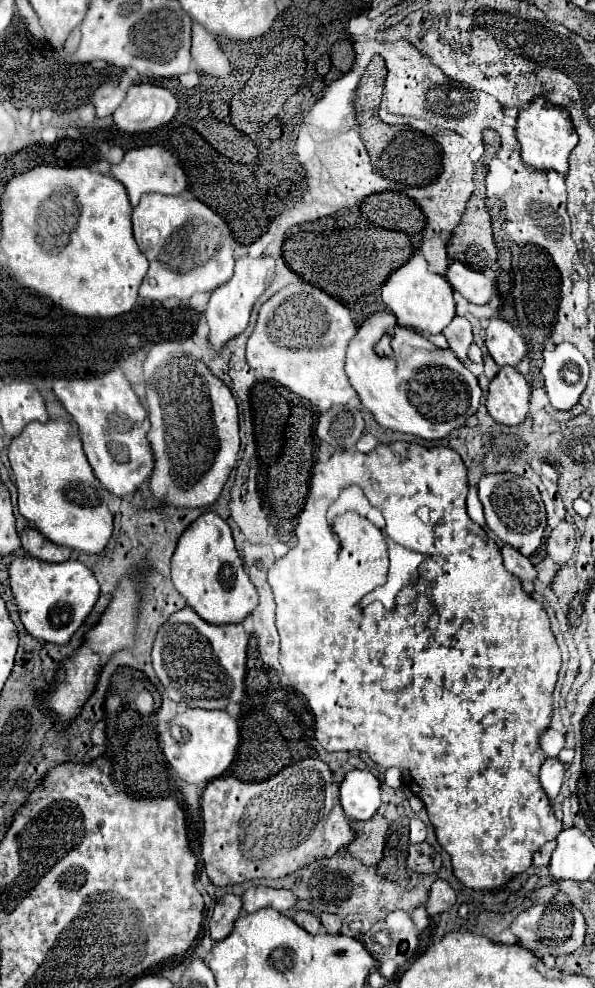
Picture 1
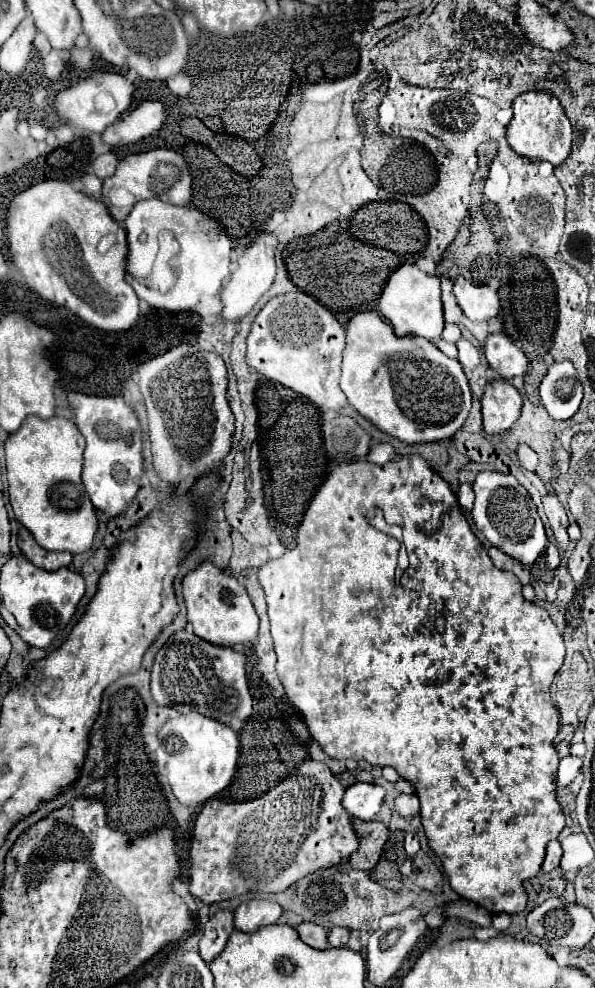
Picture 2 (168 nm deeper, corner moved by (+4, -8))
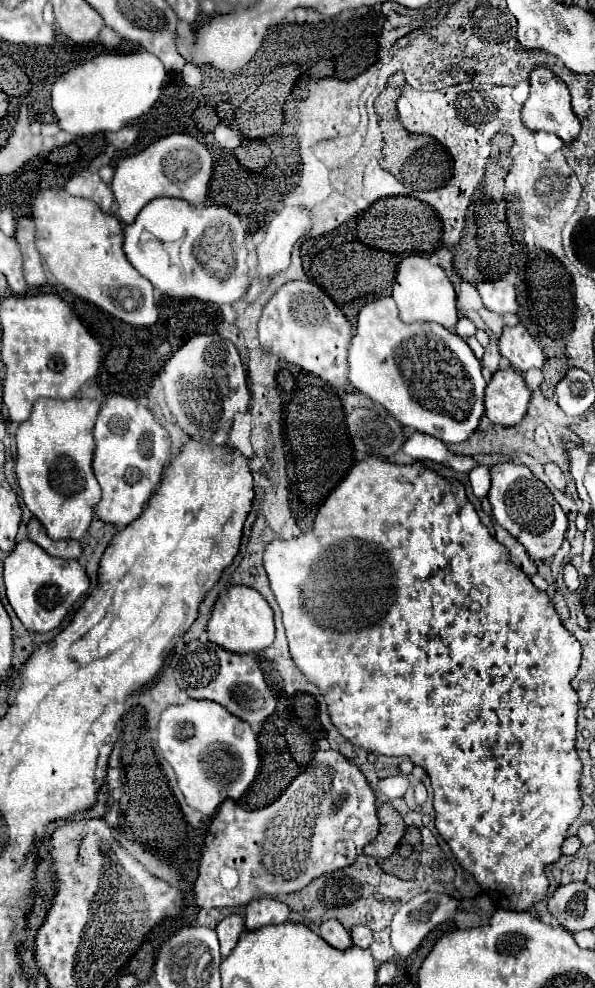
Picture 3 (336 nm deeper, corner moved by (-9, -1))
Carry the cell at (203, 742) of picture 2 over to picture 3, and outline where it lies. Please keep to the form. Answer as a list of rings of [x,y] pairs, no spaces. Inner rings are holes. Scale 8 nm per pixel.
[[[208,699],[170,705],[158,725],[158,747],[172,765],[186,803],[206,817],[214,815],[224,799],[240,801],[260,771],[258,735],[246,721]]]

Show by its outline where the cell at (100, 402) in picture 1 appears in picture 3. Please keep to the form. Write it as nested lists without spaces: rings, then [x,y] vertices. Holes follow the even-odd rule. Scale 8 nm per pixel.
[[[106,397],[94,427],[92,469],[102,487],[102,499],[94,505],[94,515],[102,523],[112,523],[120,529],[140,517],[146,501],[162,479],[168,457],[168,431],[154,419],[152,411],[128,397]]]

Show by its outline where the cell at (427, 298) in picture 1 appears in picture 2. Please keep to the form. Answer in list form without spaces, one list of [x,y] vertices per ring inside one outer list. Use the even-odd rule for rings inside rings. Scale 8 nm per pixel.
[[[403,264],[393,272],[387,286],[379,296],[377,310],[385,316],[397,336],[421,336],[429,342],[439,340],[443,332],[443,302],[441,302],[441,286],[437,276],[427,276],[417,268],[417,264]]]

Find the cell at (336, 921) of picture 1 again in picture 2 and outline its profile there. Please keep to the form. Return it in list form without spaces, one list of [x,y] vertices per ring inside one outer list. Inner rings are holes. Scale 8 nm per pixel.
[[[335,926],[329,930],[329,946],[345,946],[349,940],[349,930]]]

